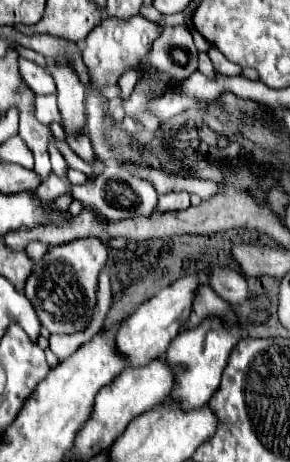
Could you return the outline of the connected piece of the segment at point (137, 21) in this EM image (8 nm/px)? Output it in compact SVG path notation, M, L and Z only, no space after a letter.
M105 16L101 18L101 22L97 24L97 28L93 28L89 32L89 36L85 38L85 48L83 48L83 62L87 64L91 78L95 82L95 86L103 86L103 84L117 84L117 78L133 68L143 56L149 54L151 42L161 34L161 28L155 26L153 22L145 20L143 16L131 16L129 20L121 20L121 18L111 18Z

